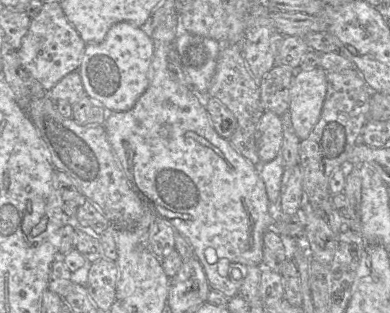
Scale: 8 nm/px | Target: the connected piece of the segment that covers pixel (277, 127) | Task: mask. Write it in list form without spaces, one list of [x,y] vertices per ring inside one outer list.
[[[265,111],[258,125],[258,156],[261,163],[275,159],[281,150],[283,124],[280,116]]]

